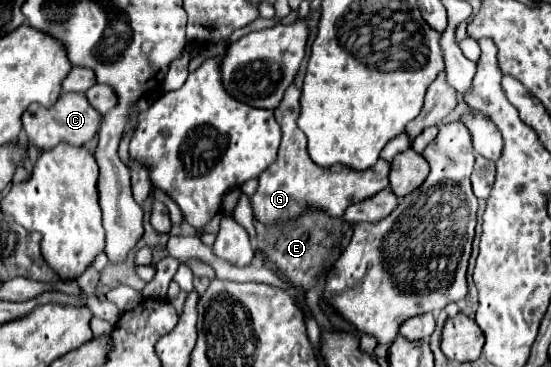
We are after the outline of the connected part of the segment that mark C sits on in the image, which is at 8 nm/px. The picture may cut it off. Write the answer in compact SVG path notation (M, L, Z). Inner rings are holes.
M62 93L58 97L56 105L50 109L36 105L36 103L30 105L22 115L22 125L24 125L28 141L32 145L36 145L38 149L56 147L56 143L60 143L60 141L66 141L70 145L84 145L86 141L90 141L96 135L96 131L100 127L100 115L88 103L84 93Z

